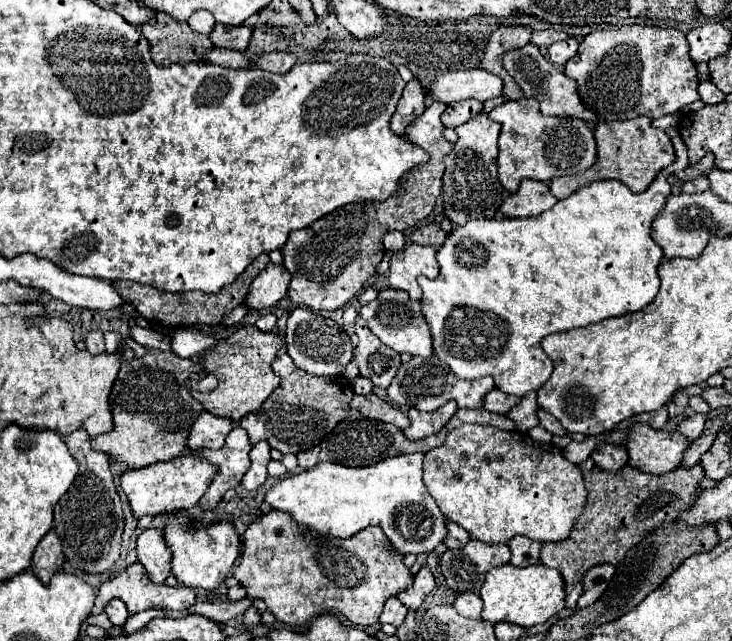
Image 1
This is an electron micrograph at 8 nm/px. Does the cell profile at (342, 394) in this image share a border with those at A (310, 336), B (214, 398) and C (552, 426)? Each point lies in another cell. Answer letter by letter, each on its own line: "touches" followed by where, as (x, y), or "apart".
A: touches (307, 371)
B: touches (269, 394)
C: apart

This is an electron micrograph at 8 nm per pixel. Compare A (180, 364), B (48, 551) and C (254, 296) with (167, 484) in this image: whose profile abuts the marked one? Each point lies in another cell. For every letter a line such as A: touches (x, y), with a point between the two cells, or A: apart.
A: touches (156, 463)
B: apart
C: apart

